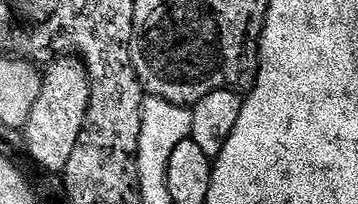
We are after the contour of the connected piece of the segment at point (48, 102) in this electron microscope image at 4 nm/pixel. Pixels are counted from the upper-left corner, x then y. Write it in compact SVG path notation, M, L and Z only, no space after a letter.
M56 58L48 73L43 73L38 102L34 102L34 110L30 110L30 118L22 129L24 144L33 162L56 174L63 173L66 162L70 162L70 154L74 154L74 146L80 144L80 136L86 131L88 103L92 97L92 85L84 61L79 58L60 59L64 58Z

